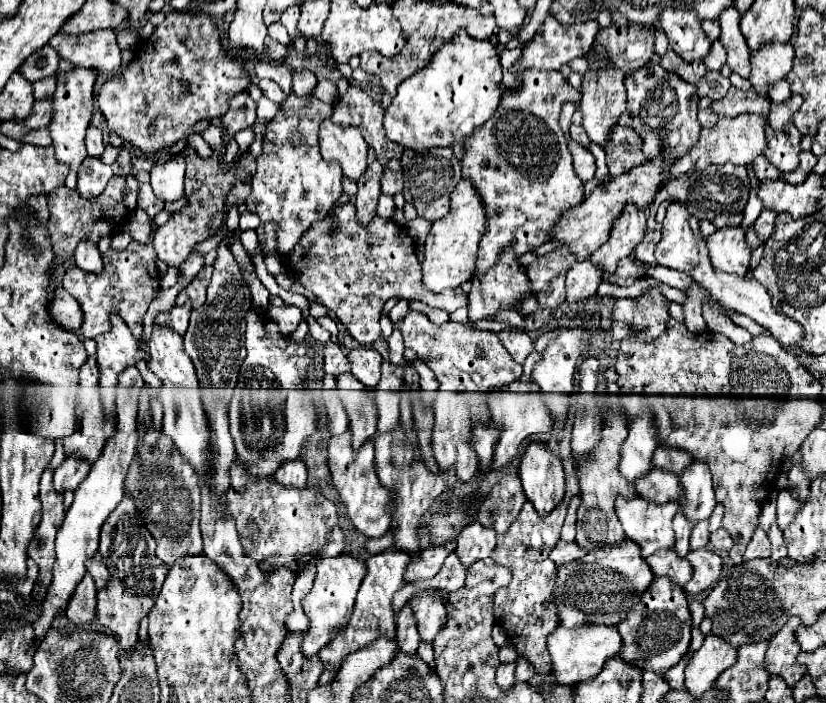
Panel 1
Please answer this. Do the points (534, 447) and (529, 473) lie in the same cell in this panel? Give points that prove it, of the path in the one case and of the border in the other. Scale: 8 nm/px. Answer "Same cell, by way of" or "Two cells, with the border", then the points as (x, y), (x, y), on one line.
Same cell, by way of (527, 460)

